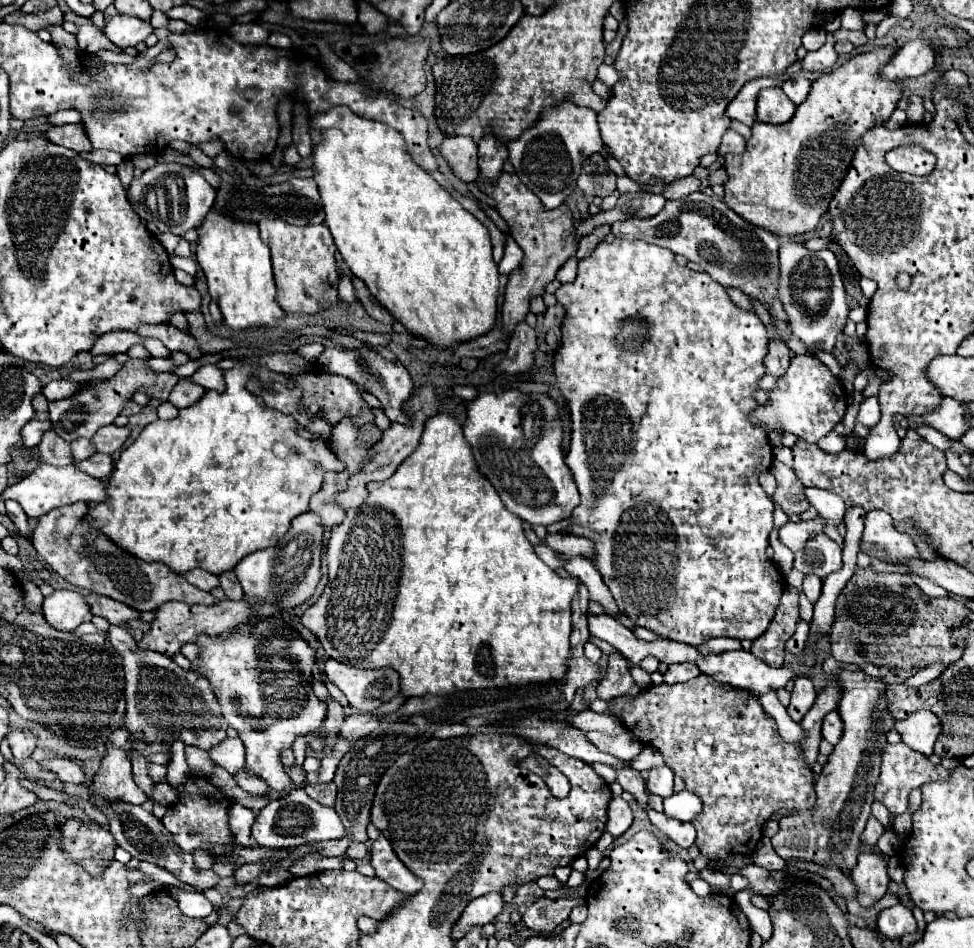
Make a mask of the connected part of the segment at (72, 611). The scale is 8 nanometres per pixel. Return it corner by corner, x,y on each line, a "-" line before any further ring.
54,590
54,594
44,598
42,614
52,628
64,632
72,632
82,622
92,620
90,604
76,590

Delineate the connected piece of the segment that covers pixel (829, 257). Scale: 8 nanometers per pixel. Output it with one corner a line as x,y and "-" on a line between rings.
788,242
780,246
780,274
778,274
778,298
788,316
792,334
800,338
808,354
832,352
838,334
842,334
848,322
848,302
838,270
838,260
830,250
812,252
802,244

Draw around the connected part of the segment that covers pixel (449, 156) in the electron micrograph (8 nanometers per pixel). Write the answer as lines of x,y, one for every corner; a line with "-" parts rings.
448,136
440,144
440,152
464,182
474,182
478,178
478,144
474,138

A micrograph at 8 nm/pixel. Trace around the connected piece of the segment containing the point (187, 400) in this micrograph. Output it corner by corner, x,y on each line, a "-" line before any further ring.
180,378
178,384
172,388
168,400
176,408
186,408
186,406
194,404
202,394
204,394
204,388
200,388
196,382
192,382
192,378

